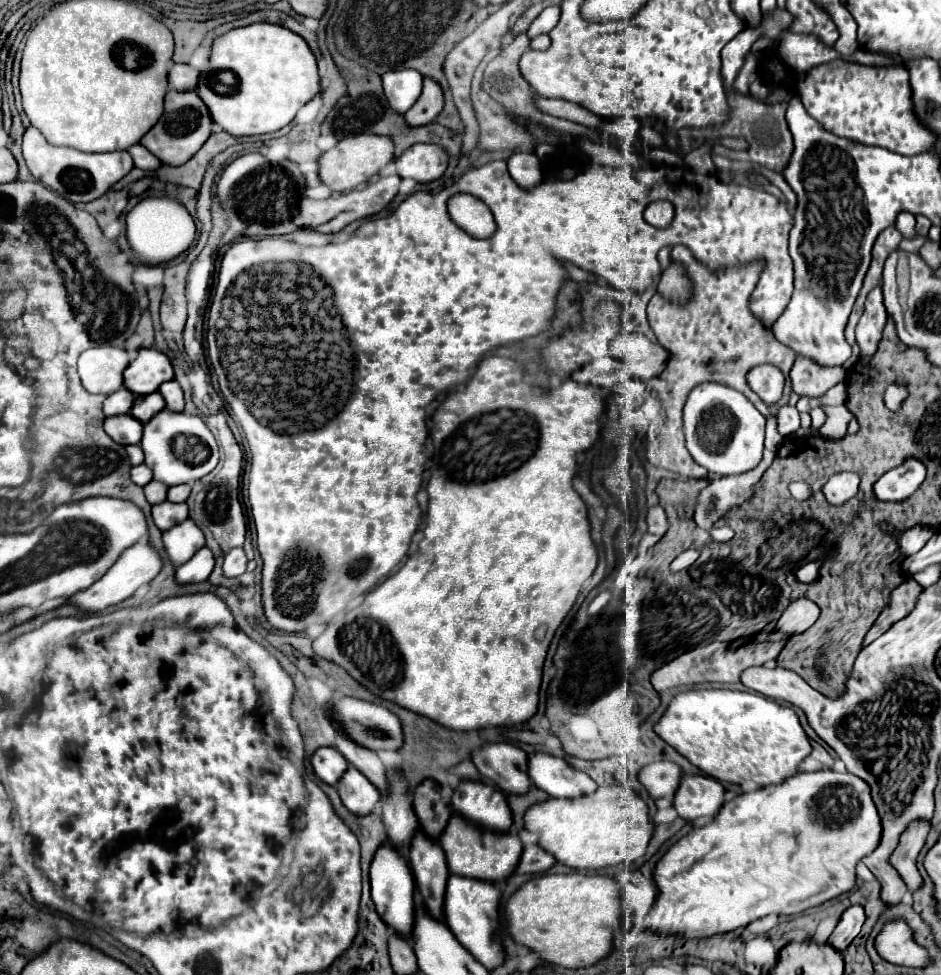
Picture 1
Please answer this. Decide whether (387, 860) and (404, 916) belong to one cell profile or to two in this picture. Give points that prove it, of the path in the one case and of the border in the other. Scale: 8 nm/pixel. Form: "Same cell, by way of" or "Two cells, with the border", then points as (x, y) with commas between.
Same cell, by way of (400, 888)

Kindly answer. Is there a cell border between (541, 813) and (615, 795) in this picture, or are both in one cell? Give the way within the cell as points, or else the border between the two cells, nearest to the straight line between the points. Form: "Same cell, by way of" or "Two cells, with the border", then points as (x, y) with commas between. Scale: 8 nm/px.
Same cell, by way of (569, 827)

